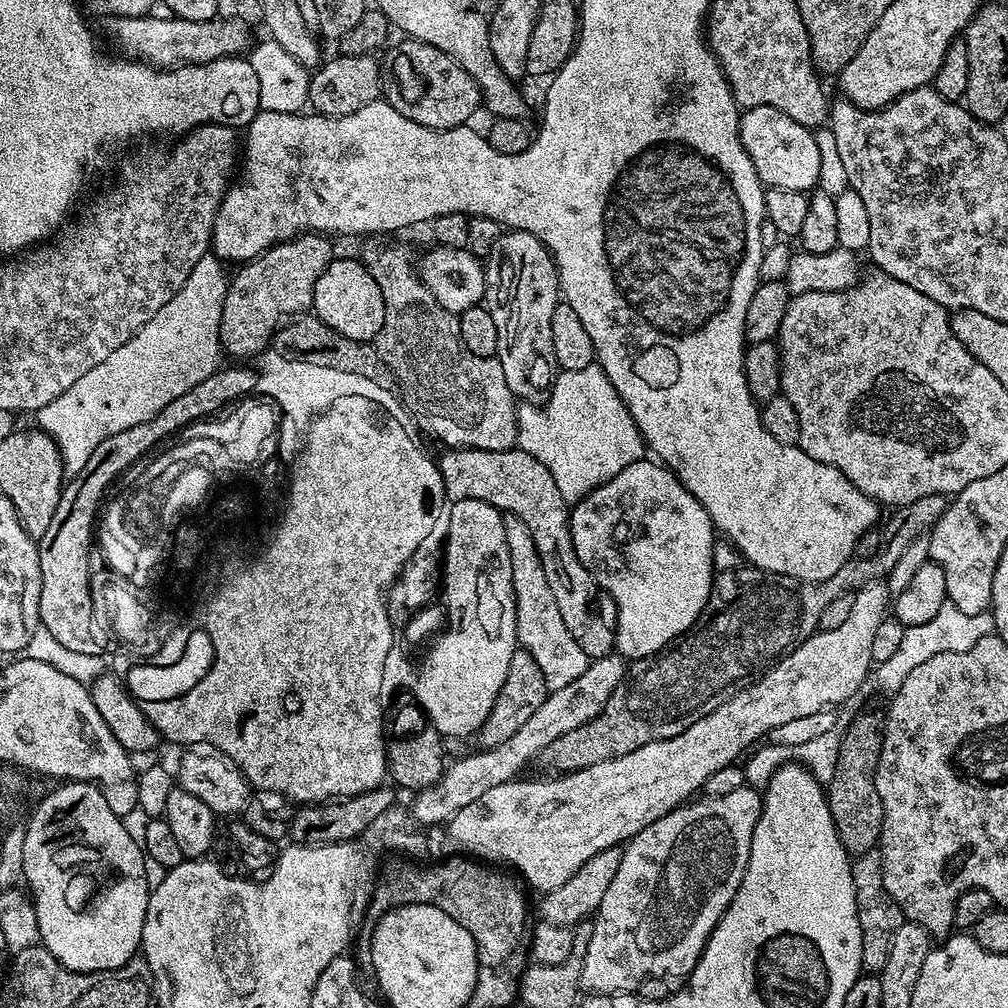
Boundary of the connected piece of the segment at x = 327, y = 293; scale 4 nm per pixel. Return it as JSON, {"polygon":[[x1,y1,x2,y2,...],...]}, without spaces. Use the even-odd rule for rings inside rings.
{"polygon":[[333,258,322,270,318,282,314,282,311,311,326,326,338,330,346,338,372,342,379,337,382,322,386,318,386,306,382,298,382,290,378,290,378,282,374,282,374,274,364,265,363,259,340,260]]}

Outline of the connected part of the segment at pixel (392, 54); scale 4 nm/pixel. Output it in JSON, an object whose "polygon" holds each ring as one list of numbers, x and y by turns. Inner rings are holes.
{"polygon":[[414,38,401,41,401,44,393,43,382,56,383,99,394,106,398,114,410,118,410,122,418,122,427,128,467,125,476,107,479,109,482,104,482,93,474,78,470,78,470,74,442,50]]}

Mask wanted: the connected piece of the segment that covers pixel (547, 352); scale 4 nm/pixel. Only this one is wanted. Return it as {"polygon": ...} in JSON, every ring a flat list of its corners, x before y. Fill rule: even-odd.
{"polygon":[[508,230,487,257,484,282,486,307,498,329,495,357,500,361,502,374,506,374,506,386,521,401,531,401,539,392,547,393,558,375,554,338,550,334,554,310,562,300,556,261,532,232]]}

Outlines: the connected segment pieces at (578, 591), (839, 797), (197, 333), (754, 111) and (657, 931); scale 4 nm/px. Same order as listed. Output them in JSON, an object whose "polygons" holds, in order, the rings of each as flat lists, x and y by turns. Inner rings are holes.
{"polygons":[[[518,446,506,450,448,448,438,456,438,463,444,495,449,501,484,500,509,516,517,516,522,526,530,530,534,550,538,550,538,558,542,558,546,582,550,582,550,590,558,601,558,611,562,614,562,622,566,622,566,630,570,630,574,642,582,646,582,654,586,654,589,661,611,657,614,652,616,606,604,602,597,612,592,609,598,585,592,573,582,566,574,550,570,506,558,491,550,470,546,470,534,454,524,452]],[[865,710,851,717,848,729,840,737,837,766,831,781,826,784,826,795,838,838,849,856,855,858,873,851,880,843,882,834,882,798,878,796,876,767,880,761,880,737,882,720,871,710]],[[209,254,198,258,198,263,194,265,194,270,190,270,190,278,182,282,182,290,154,314,130,338,130,342,125,342,123,346,118,346,114,354,110,354,103,362,98,362,94,370,87,374,82,374,66,394,58,394,50,406,42,406,39,412,35,413,34,420,37,420,39,431,46,433,58,446,60,457,64,463,64,471,69,477,77,476,86,466,90,454,106,442,106,438,111,438,113,434,119,434,122,430,130,430,130,426,138,426,138,422,150,422,162,406,170,406,174,398,181,394,186,394,190,386,198,386,210,374,214,374,222,364,222,349,220,347,220,323,222,322,222,306,226,302,228,293,229,273,224,273,225,261,218,259,214,254]],[[774,106,747,109,740,117,740,141,746,154,750,154,750,162,761,184,769,188,798,190,805,194,811,193,819,185,820,159,816,133,813,129,794,122,790,114,774,110]],[[751,786,730,790,730,794,722,794,721,796,705,795,703,799,681,804,670,814,658,818,658,822,650,822,650,826,646,826,646,830,642,830,623,845,624,853,622,854,622,862,618,866,618,874,614,874,614,882,610,882,610,890,606,890,606,895,602,897,602,902,596,907,594,913,592,933,588,939,588,949,586,950,586,962,582,966,581,989,592,994,635,993,642,982,655,976,661,978,680,976,679,978,684,978,694,970,714,926,718,926,722,914,730,906,730,902,746,874,746,866,750,862,750,842,754,838,754,826,758,822,760,811,764,805,761,793,755,792]]]}

